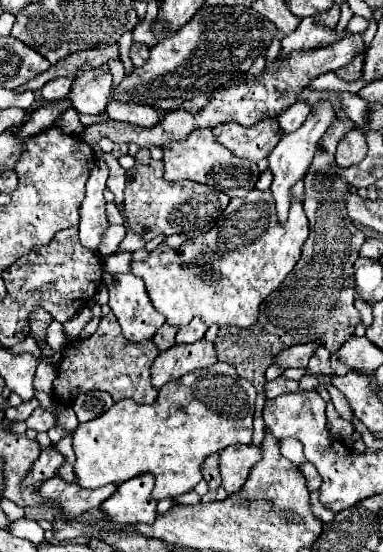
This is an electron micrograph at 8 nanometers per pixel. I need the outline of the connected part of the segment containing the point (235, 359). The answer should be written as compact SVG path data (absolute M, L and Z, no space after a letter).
M316 174L304 176L306 188L326 188L330 192L306 192L304 212L310 222L310 236L304 242L302 256L294 270L286 276L284 284L276 288L260 306L258 322L252 328L232 328L222 326L214 348L220 362L232 364L238 374L250 380L257 390L256 408L253 420L251 444L261 445L265 436L262 411L266 396L264 384L268 382L264 372L274 362L274 356L294 344L304 344L308 340L324 340L324 346L336 354L338 348L354 334L360 314L354 308L354 260L364 242L364 232L354 226L346 214L344 198L348 194L348 182L336 174Z

